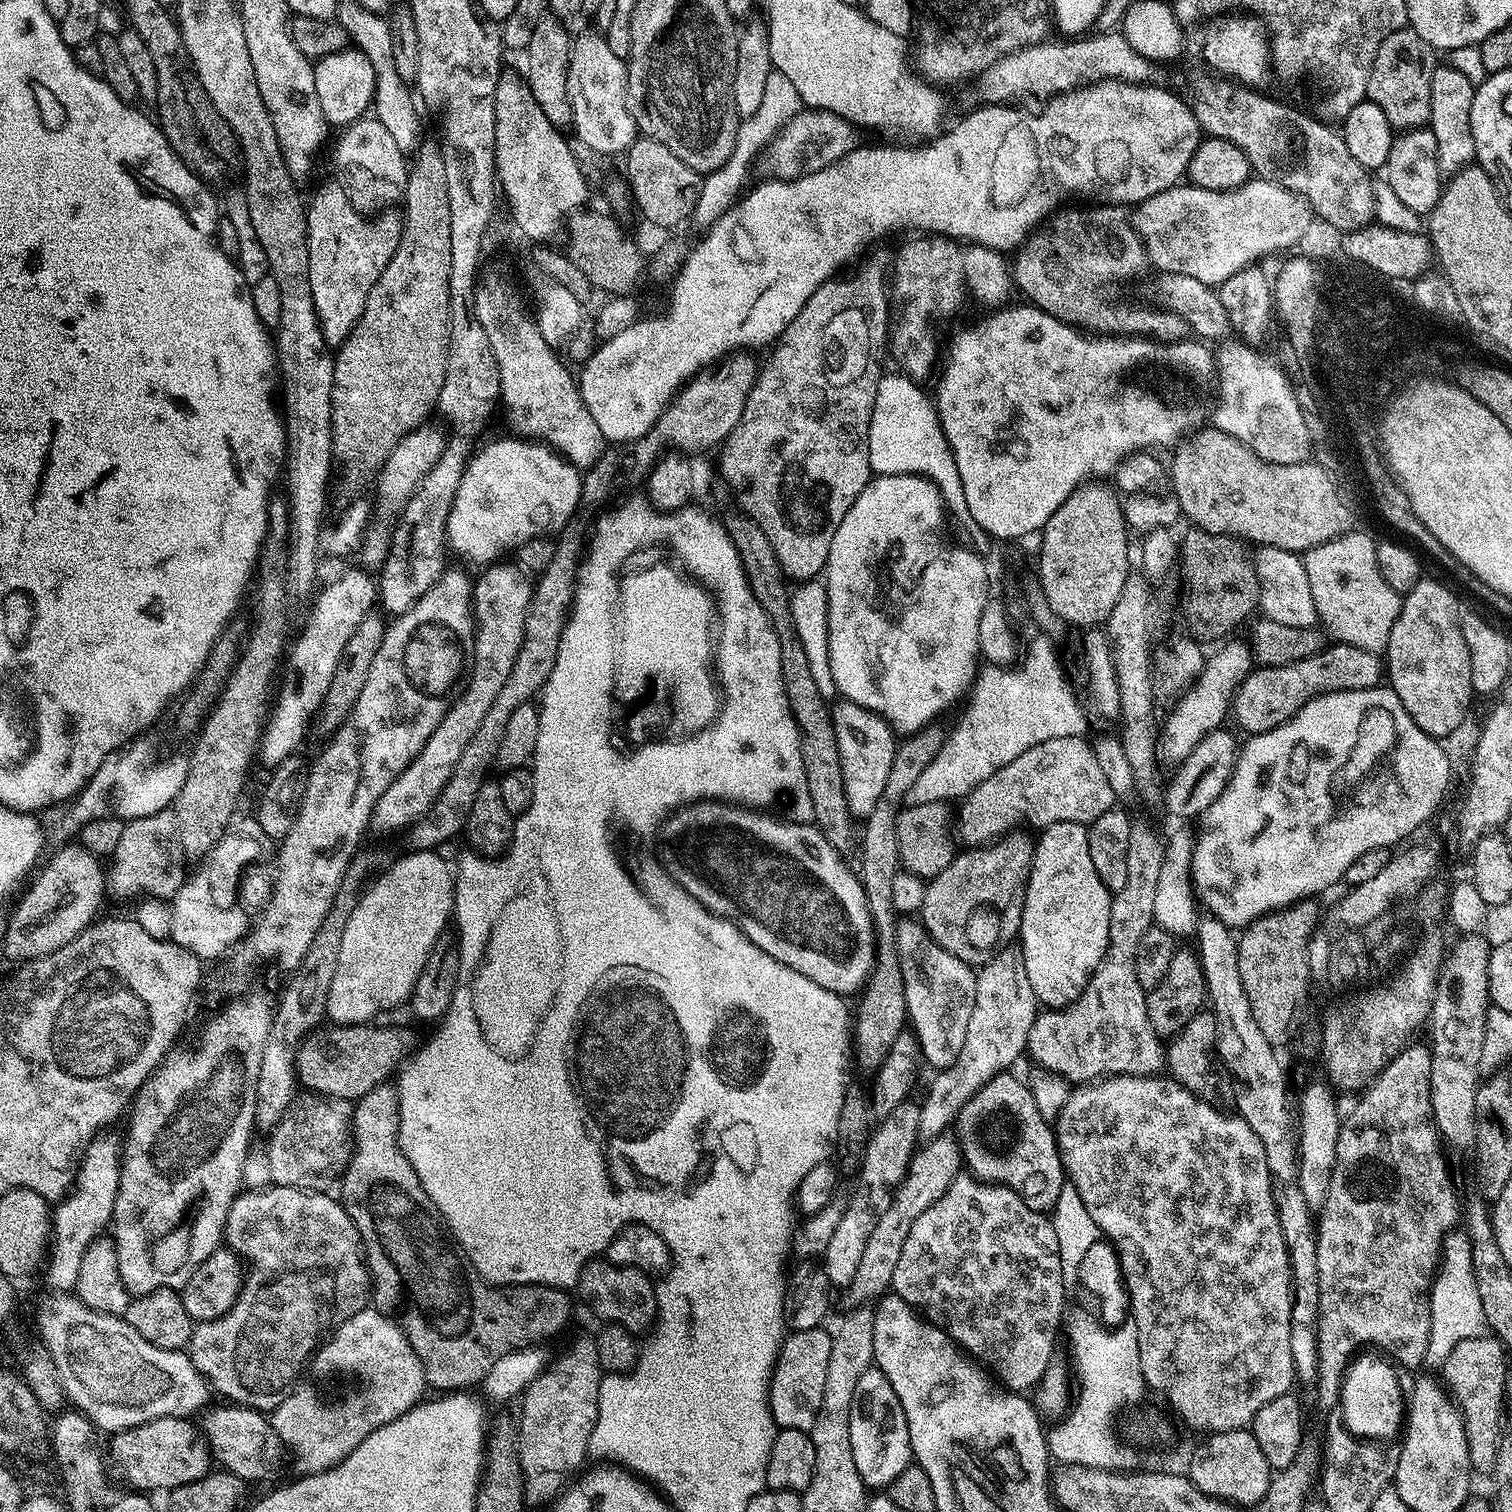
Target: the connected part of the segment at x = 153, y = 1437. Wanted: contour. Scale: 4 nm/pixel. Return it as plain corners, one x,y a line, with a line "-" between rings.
163,1416
115,1433
111,1437
112,1445
109,1448
107,1445
106,1448
106,1456
115,1479
117,1476
118,1479
125,1480
132,1490
171,1490
202,1478
210,1470
210,1453
197,1429
195,1432
188,1423
187,1419
179,1416

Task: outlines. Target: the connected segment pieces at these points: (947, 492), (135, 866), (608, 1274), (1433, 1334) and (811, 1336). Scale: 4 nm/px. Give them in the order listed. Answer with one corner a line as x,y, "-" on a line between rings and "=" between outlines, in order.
907,374
900,376
881,375
878,382
878,394
874,398
874,410
870,414
870,430
868,431
868,453
870,466
877,476
890,474
910,474
911,476
927,476
936,489
944,495
949,513
956,515
956,520
968,532
977,531
974,518
970,514
970,506
966,506
966,494
962,494
962,480
958,478
958,468
954,466
954,456
950,450
940,420
936,417
933,401
920,389
921,385
=
165,810
146,818
130,820
125,823
122,839
111,854
112,868
110,864
106,884
124,900
143,894
147,897
171,898
185,882
184,860
186,853
180,841
180,823
175,811
=
593,1262
588,1264
584,1268
584,1273
580,1276
579,1292
581,1298
588,1303
589,1310
594,1315
601,1316
601,1321
622,1326
630,1333
641,1334
640,1332
646,1331
648,1327
651,1329
657,1323
656,1284
649,1273
640,1272
637,1268
619,1268
607,1262
=
1453,1230
1444,1236
1440,1250
1440,1260
1436,1275
1432,1278
1432,1291
1428,1294
1430,1302
1430,1342
1426,1346
1424,1364
1427,1367
1443,1369
1450,1350
1466,1338
1483,1336
1486,1332
1482,1314
1482,1298
1478,1298
1478,1286
1474,1282
1474,1266
1470,1258
1468,1233
1464,1230
=
821,1326
801,1332
789,1331
780,1345
780,1353
776,1355
776,1364
772,1368
772,1385
768,1387
768,1404
780,1428
812,1431
826,1390
826,1366
830,1366
832,1332
826,1329

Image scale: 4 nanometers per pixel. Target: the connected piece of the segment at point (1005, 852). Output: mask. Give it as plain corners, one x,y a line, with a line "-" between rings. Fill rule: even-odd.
1009,834
1003,837
1002,841
989,845
984,849
964,850
964,853
953,855
952,861
946,866
946,870
942,870
938,875
931,877
924,885
924,897
922,898
922,906
918,913
918,920
928,933
929,939
941,947
942,950
948,951
954,957
961,959
962,962
971,966
983,966
988,964
1000,952
1009,947
1020,935
1020,923
1022,922
1022,910
1024,909
1024,899
1026,898
1026,886
1030,878
1030,870
1032,869
1032,853
1034,851
1033,841
1027,840
1024,836
1016,836
1020,834

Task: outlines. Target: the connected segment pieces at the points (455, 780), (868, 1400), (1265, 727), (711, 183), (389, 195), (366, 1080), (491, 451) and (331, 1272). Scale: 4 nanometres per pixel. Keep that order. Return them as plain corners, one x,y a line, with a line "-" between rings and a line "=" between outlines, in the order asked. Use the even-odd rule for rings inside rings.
568,535
559,537
550,566
546,566
546,570
535,581
530,606
526,610
522,646
518,650
518,658
514,658
510,678
506,678
498,698
494,698
490,711
482,717
478,731
475,732
474,738
470,738
466,750
462,750
462,758
458,758
456,767
452,769
450,782
446,782
435,806
411,829
413,849
434,850
442,842
456,840
459,832
461,835
467,829
474,798
478,798
482,786
489,779
488,771
491,770
492,764
494,768
497,763
510,717
514,715
514,710
518,710
518,706
537,699
550,670
554,670
558,658
558,642
562,638
562,630
572,607
572,595
576,592
576,569
582,558
582,540
580,544
578,537
=
875,1366
868,1368
866,1374
862,1374
862,1378
858,1380
858,1387
854,1389
854,1402
850,1402
850,1450
854,1450
854,1466
858,1466
858,1474
862,1482
872,1490
887,1489
888,1485
894,1482
894,1478
898,1478
898,1474
902,1474
902,1470
906,1470
914,1460
910,1446
910,1430
906,1422
906,1414
902,1410
902,1402
898,1402
898,1394
894,1394
894,1386
890,1386
890,1378
886,1378
886,1374
882,1374
882,1370
=
1332,642
1290,666
1253,667
1232,697
1231,715
1244,734
1269,732
1292,720
1306,702
1328,692
1379,688
1386,676
1386,664
1377,653
1358,646
=
772,71
766,80
765,95
762,98
761,105
758,106
757,113
753,114
750,119
741,121
736,131
734,150
730,154
730,158
716,171
707,173
701,181
699,198
695,202
690,217
690,224
693,224
698,232
705,232
712,228
714,222
725,213
731,204
735,203
735,200
747,185
746,180
754,160
763,149
765,151
767,146
774,142
777,134
802,109
803,104
801,99
798,98
798,90
791,84
790,78
787,78
781,72
=
361,118
343,129
336,144
336,176
340,190
360,214
380,212
391,204
401,203
408,181
408,165
405,152
394,142
386,126
374,118
=
375,1023
320,1026
300,1041
294,1052
296,1078
309,1093
334,1100
362,1099
401,1067
404,1040
396,1028
375,1028
=
532,438
516,439
520,440
496,440
493,444
486,445
473,460
471,457
465,463
448,515
447,547
451,551
453,548
460,556
477,560
480,566
499,561
503,552
515,553
526,542
551,537
551,532
563,533
580,504
582,476
576,465
565,460
555,448
544,442
=
264,1186
259,1190
244,1190
236,1197
236,1201
230,1206
226,1226
224,1227
223,1243
240,1258
246,1265
246,1275
243,1277
240,1293
234,1302
234,1306
222,1318
211,1320
205,1324
197,1323
192,1330
192,1340
188,1343
187,1351
192,1358
192,1364
208,1381
213,1393
221,1392
225,1401
245,1408
255,1408
256,1411
265,1414
271,1413
273,1408
292,1391
294,1385
301,1379
306,1365
316,1355
316,1349
328,1339
329,1335
342,1326
354,1314
358,1314
370,1304
370,1277
368,1266
364,1263
362,1249
360,1247
360,1235
354,1226
354,1222
348,1217
348,1212
339,1199
336,1200
327,1191
304,1192
300,1188
281,1188
279,1186

